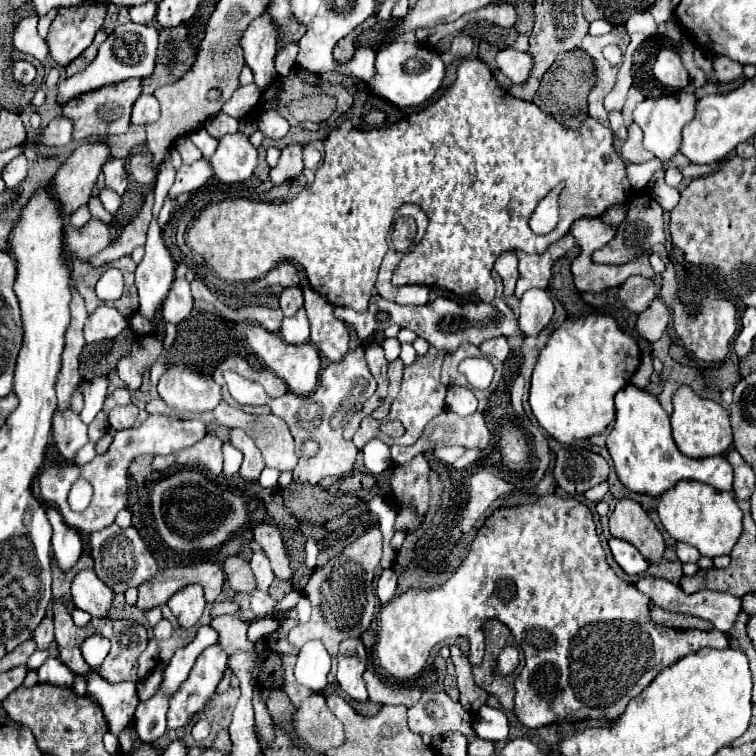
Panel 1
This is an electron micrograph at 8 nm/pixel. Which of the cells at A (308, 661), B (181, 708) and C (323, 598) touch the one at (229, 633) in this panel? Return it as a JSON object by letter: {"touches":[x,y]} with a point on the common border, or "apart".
{"A":"apart","B":{"touches":[223,649]},"C":"apart"}

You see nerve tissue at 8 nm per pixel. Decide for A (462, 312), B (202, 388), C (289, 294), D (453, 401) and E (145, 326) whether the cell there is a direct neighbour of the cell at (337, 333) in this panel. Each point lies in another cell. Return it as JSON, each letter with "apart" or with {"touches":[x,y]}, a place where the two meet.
{"A":{"touches":[339,319]},"B":"apart","C":{"touches":[303,297]},"D":"apart","E":"apart"}

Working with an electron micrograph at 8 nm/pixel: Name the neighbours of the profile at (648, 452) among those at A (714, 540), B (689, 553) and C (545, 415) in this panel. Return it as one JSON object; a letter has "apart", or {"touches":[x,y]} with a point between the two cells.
{"A":{"touches":[696,481]},"B":"apart","C":{"touches":[613,401]}}

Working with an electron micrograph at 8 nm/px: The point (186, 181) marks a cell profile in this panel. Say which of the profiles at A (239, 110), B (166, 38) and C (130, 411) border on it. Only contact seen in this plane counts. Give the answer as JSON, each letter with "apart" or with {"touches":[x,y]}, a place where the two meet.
{"A":"apart","B":"apart","C":"apart"}

